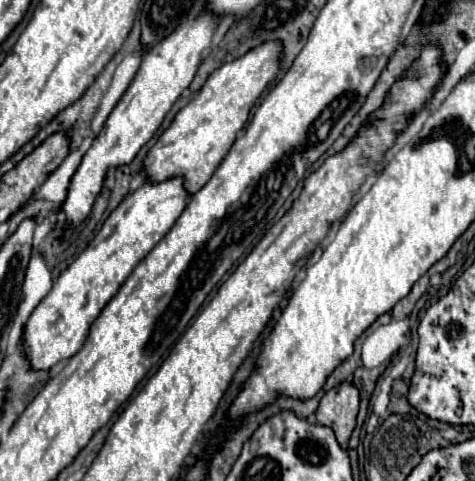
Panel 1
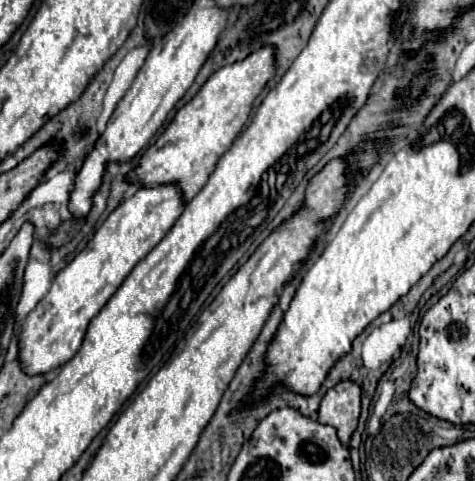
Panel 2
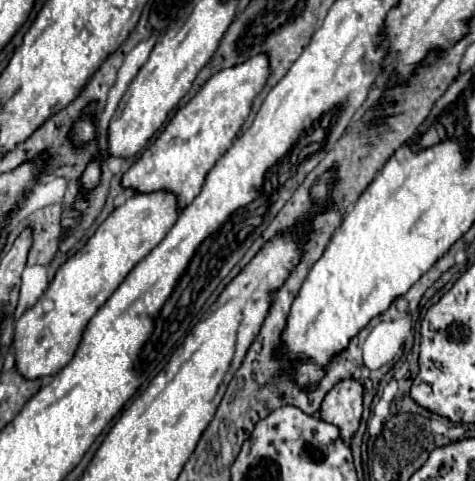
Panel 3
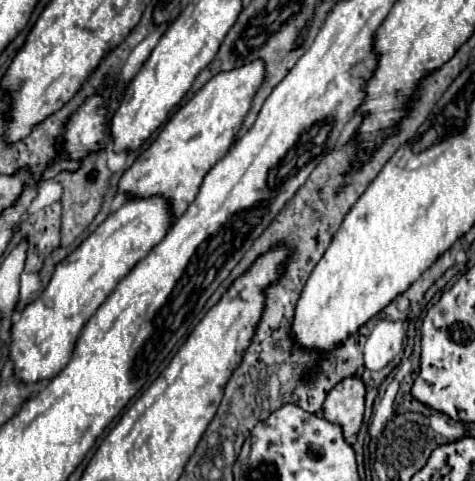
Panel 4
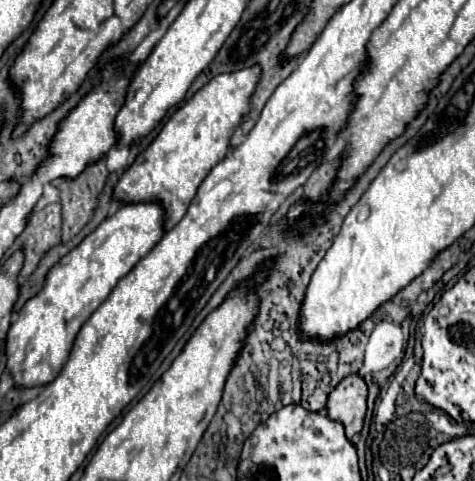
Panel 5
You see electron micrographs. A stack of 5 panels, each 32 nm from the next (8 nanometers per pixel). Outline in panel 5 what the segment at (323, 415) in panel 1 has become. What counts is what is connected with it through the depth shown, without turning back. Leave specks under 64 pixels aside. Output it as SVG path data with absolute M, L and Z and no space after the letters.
M360 374L346 376L328 396L328 416L338 420L346 428L346 436L352 440L360 434L366 418L366 398L368 384Z

